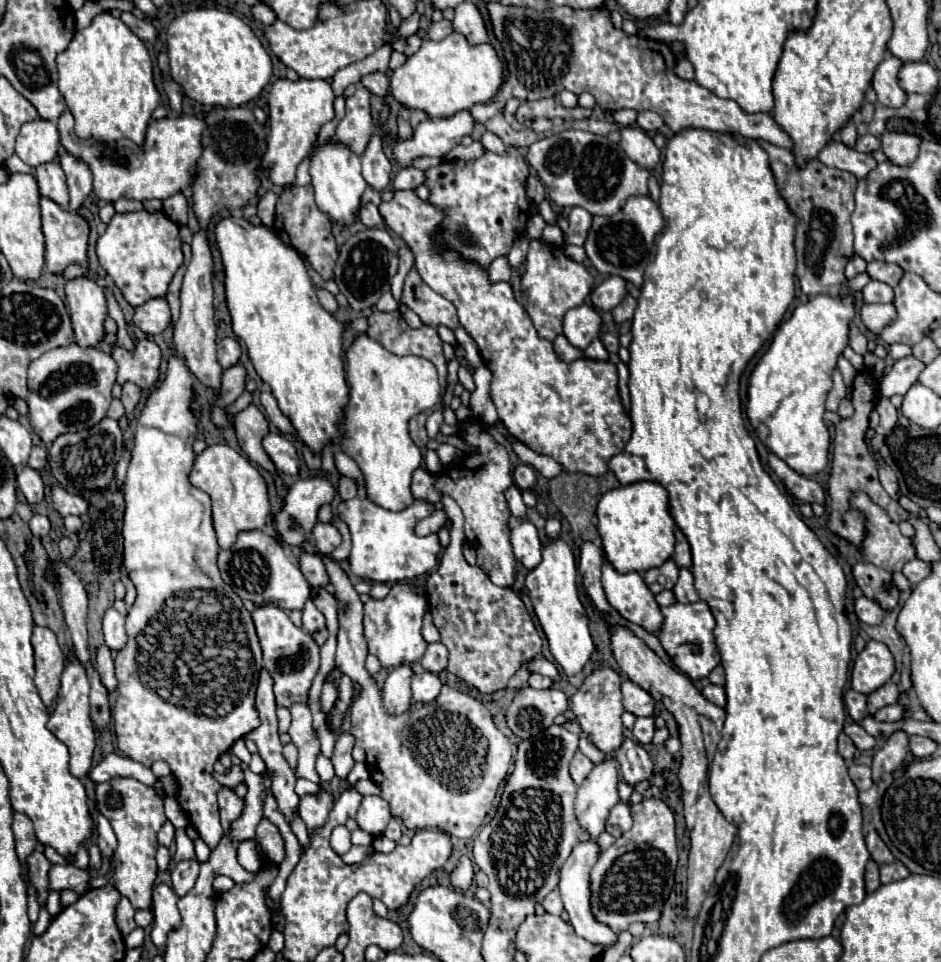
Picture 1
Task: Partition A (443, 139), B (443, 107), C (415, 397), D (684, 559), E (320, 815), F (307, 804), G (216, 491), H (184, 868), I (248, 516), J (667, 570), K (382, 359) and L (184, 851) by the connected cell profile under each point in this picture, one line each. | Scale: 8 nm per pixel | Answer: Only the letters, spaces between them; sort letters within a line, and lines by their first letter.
A
B
C K
D
E F
G I
H
J
L

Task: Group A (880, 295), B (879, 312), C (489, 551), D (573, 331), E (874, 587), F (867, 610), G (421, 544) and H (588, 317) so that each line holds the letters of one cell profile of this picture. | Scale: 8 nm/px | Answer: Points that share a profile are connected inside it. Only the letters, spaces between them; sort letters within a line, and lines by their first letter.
A
B
C
D H
E
F
G

